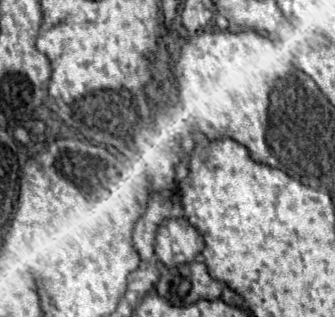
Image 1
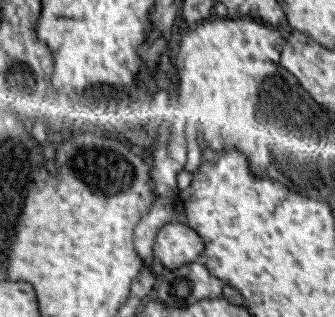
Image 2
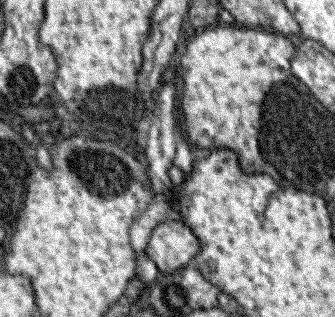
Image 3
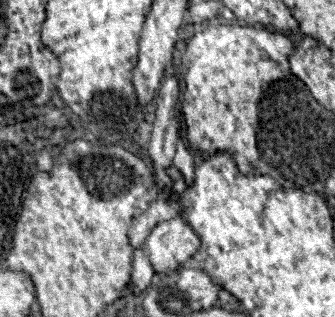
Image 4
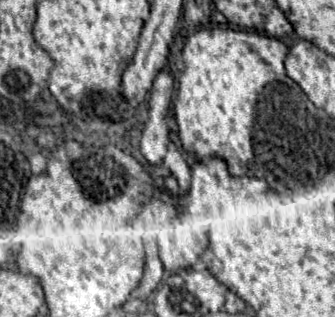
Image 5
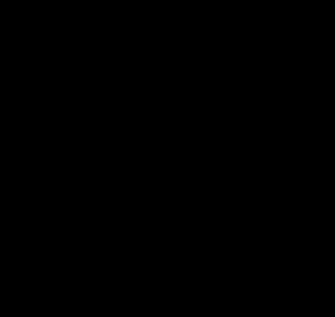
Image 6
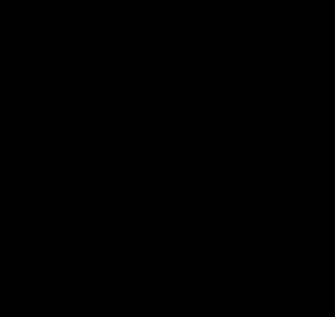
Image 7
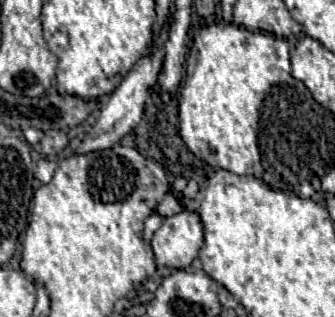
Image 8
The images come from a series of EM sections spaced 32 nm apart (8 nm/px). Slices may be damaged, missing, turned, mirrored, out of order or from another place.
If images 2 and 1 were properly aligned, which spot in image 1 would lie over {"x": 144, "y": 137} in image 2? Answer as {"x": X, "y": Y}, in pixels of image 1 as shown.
{"x": 131, "y": 145}

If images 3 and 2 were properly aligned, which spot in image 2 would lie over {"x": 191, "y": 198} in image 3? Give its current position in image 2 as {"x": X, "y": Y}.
{"x": 197, "y": 203}

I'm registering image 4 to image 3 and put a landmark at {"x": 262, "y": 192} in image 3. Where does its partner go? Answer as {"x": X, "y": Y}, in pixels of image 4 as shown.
{"x": 262, "y": 191}

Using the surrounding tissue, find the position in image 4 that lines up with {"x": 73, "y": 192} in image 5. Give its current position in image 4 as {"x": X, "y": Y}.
{"x": 78, "y": 191}

